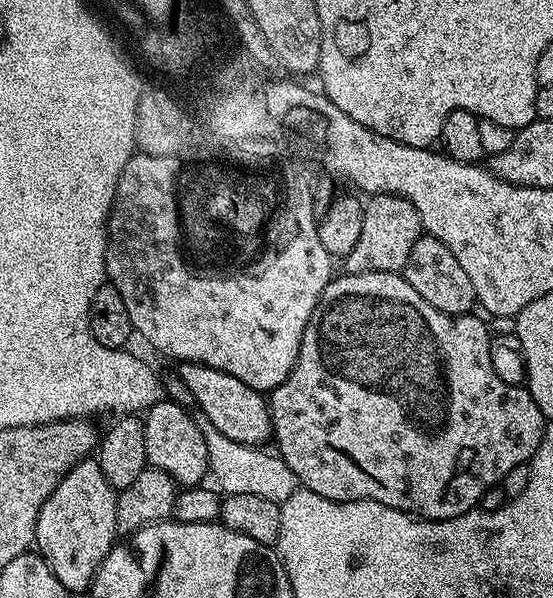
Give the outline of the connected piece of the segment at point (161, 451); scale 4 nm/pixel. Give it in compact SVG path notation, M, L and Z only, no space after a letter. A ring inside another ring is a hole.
M169 400L156 402L143 415L142 421L149 466L166 472L184 488L201 485L209 477L206 440L202 440L202 432L198 432L198 424L194 424L187 409Z

